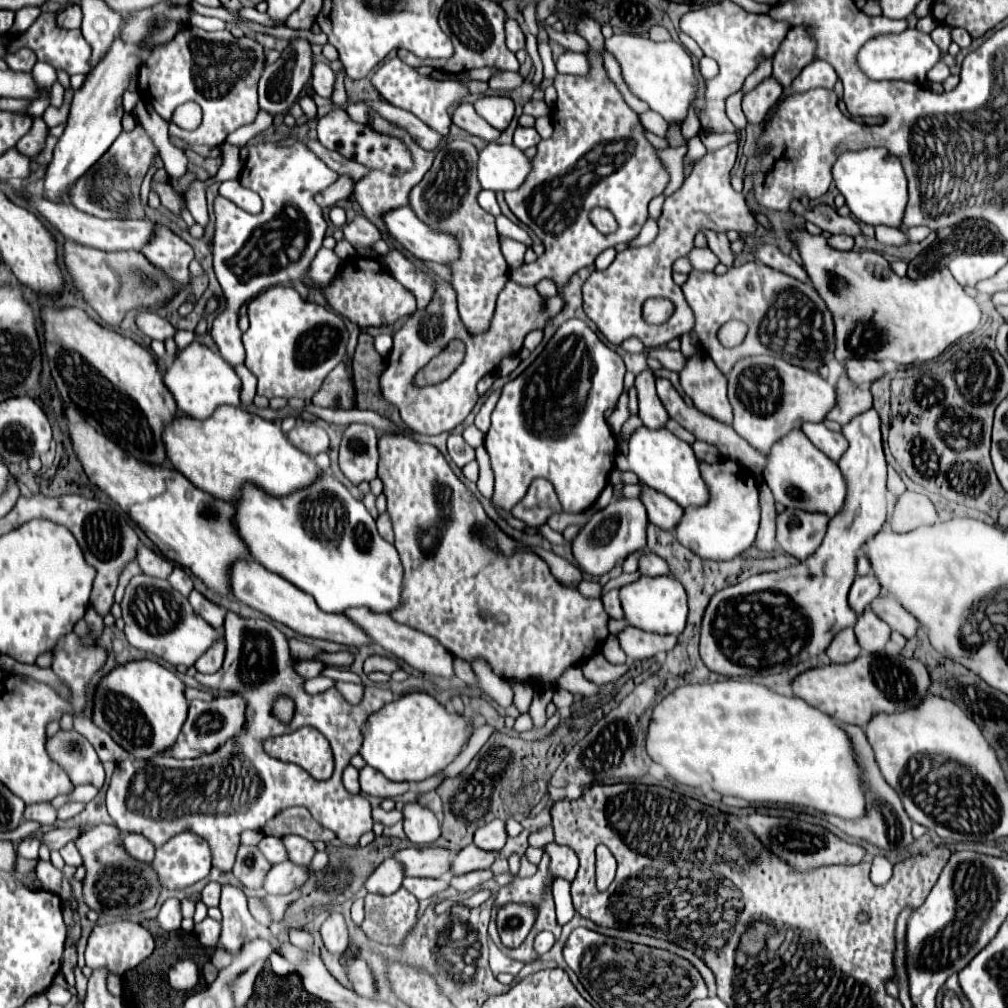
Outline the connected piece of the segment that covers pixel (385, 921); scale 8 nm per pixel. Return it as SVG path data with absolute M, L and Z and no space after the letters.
M399 889L393 895L367 895L365 897L365 921L361 929L371 941L399 943L417 921L417 899Z

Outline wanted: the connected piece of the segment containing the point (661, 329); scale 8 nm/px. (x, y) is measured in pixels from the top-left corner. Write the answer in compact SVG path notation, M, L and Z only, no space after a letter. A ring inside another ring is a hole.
M729 143L717 151L707 151L697 161L695 177L687 177L683 187L665 199L663 219L657 221L659 235L653 243L617 253L605 271L593 271L583 285L583 309L599 327L609 343L621 345L629 337L637 337L645 347L665 345L675 337L683 337L693 329L693 311L685 301L681 287L671 277L671 267L679 257L693 249L693 237L699 229L719 229L753 233L757 223L745 205L743 193L731 187L731 169L737 159L737 143ZM651 297L665 297L675 305L673 315L663 325L651 325L643 319L643 303Z

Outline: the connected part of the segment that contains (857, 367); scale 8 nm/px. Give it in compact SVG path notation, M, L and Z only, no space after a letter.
M849 359L845 361L845 373L849 377L851 383L859 385L859 387L867 387L871 381L875 381L877 377L881 377L881 369L879 363L873 359Z

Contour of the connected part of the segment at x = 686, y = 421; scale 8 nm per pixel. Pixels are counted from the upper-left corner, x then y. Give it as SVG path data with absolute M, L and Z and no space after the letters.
M657 377L655 385L657 385L657 395L659 395L659 399L663 401L663 405L665 405L665 409L667 409L667 413L669 413L671 419L675 419L675 421L677 421L679 425L683 425L687 431L691 431L697 439L701 439L701 441L717 447L719 453L721 453L725 459L737 461L739 465L743 465L743 467L747 467L747 469L751 469L751 471L755 471L755 473L763 473L763 469L765 469L765 465L767 465L767 455L765 455L765 453L761 453L761 451L757 451L755 447L751 447L751 445L749 445L743 437L739 437L729 425L725 427L725 425L721 425L719 421L713 421L711 417L701 415L701 411L697 411L695 407L687 407L685 401L681 399L681 395L679 395L679 393L675 391L675 387L671 385L671 381Z

